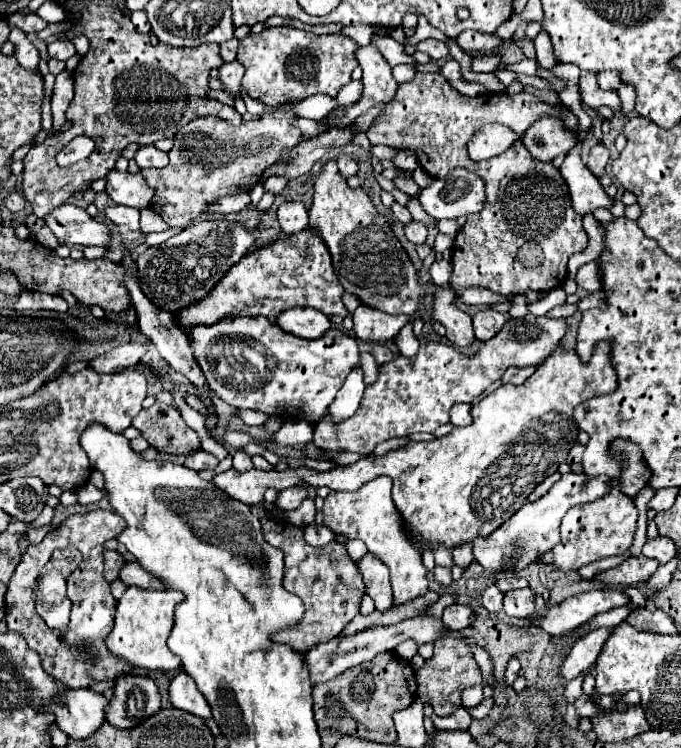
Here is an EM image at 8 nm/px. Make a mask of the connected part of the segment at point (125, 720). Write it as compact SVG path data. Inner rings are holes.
M124 675L116 681L114 699L106 709L106 721L118 729L130 729L158 711L160 693L154 681L142 675Z

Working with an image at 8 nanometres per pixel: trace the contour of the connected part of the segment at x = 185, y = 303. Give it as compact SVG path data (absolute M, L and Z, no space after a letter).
M196 221L192 227L170 237L162 245L148 247L138 259L138 279L142 293L158 307L178 313L204 299L216 283L236 265L254 243L250 231L232 221Z

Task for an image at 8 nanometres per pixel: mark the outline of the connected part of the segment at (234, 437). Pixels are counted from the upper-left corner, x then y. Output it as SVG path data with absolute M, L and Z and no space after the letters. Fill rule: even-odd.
M226 431L224 433L224 443L230 449L238 449L238 447L246 447L248 443L258 443L258 439L254 439L248 433L240 433L240 431Z

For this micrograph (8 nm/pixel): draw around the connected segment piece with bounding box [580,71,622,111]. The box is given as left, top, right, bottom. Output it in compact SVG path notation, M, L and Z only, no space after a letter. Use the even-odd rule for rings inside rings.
M582 71L582 75L580 75L580 99L584 105L588 105L592 109L606 105L606 107L612 107L618 111L622 107L618 93L604 93L596 83L596 73L592 73L592 71Z

